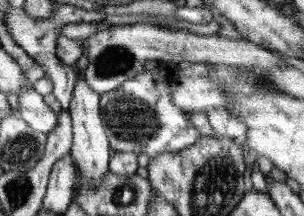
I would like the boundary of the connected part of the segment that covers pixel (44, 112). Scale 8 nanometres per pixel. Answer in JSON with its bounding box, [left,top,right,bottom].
[18,85,57,135]

